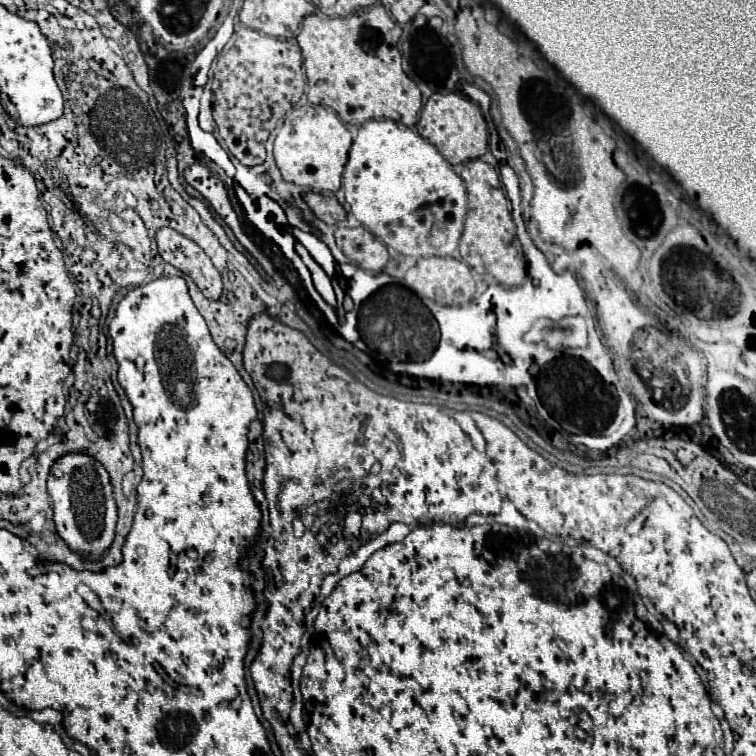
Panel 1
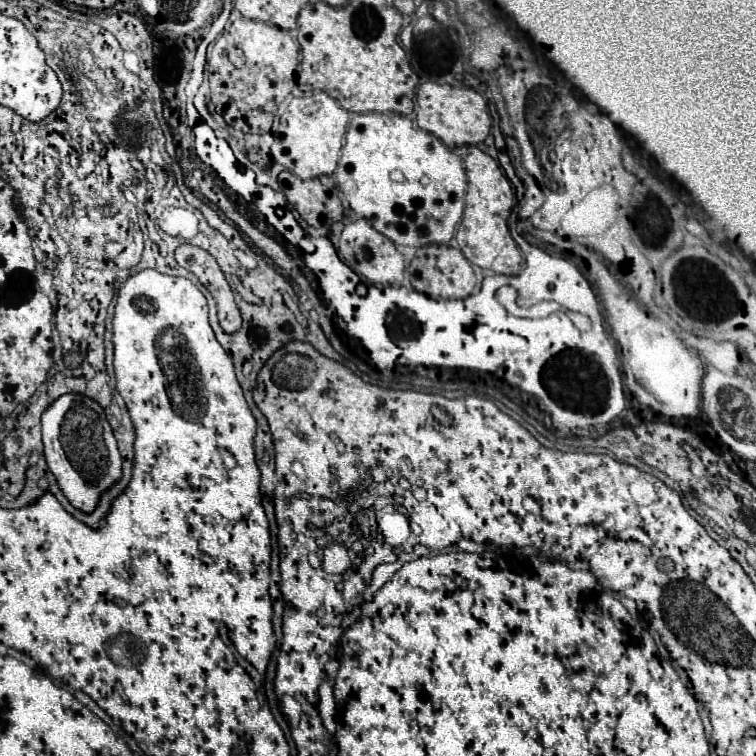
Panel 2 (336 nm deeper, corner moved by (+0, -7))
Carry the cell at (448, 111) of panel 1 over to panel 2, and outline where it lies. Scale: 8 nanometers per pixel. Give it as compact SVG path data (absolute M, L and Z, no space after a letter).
M424 82L416 94L416 122L422 130L438 136L448 148L482 144L490 132L492 120L484 98L472 88L438 86L436 82Z

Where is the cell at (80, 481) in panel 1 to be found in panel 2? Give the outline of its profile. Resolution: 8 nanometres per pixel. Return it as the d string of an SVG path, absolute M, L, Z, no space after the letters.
M64 394L42 414L44 458L70 504L92 514L100 496L122 476L122 458L104 410L82 394Z

